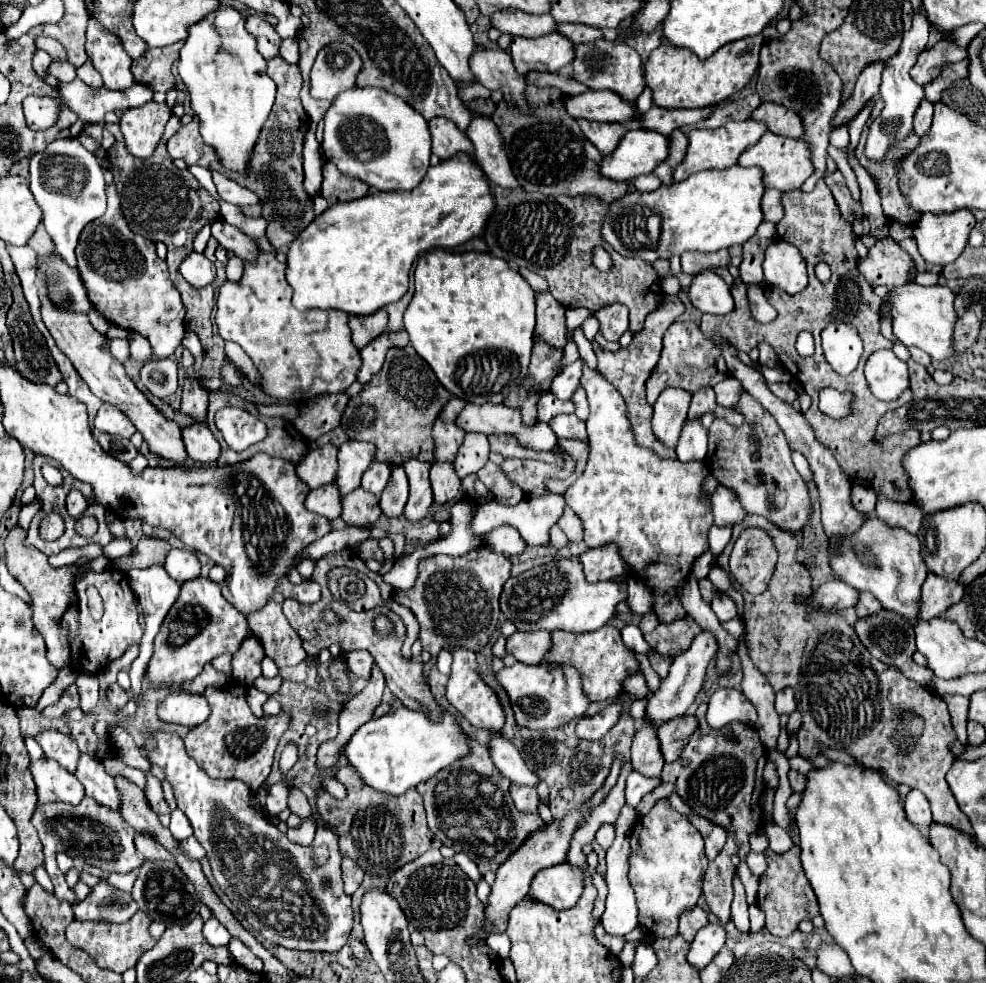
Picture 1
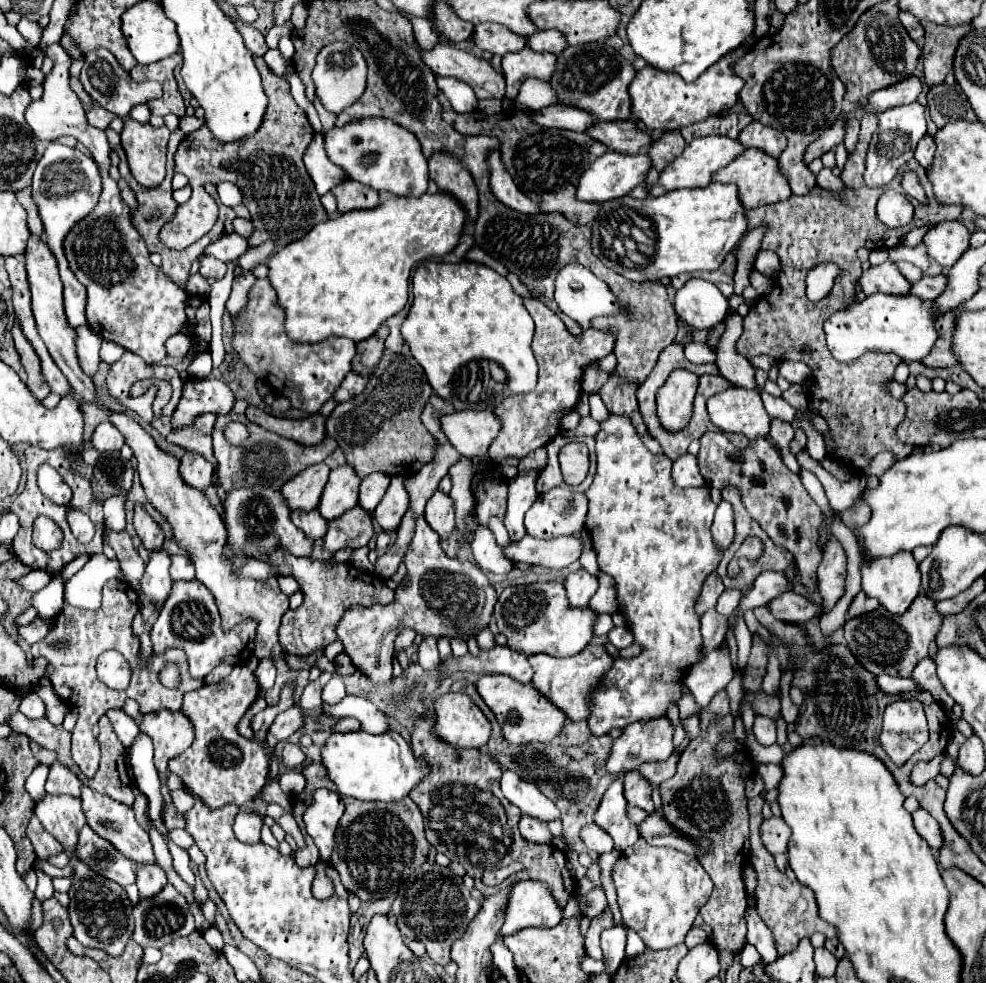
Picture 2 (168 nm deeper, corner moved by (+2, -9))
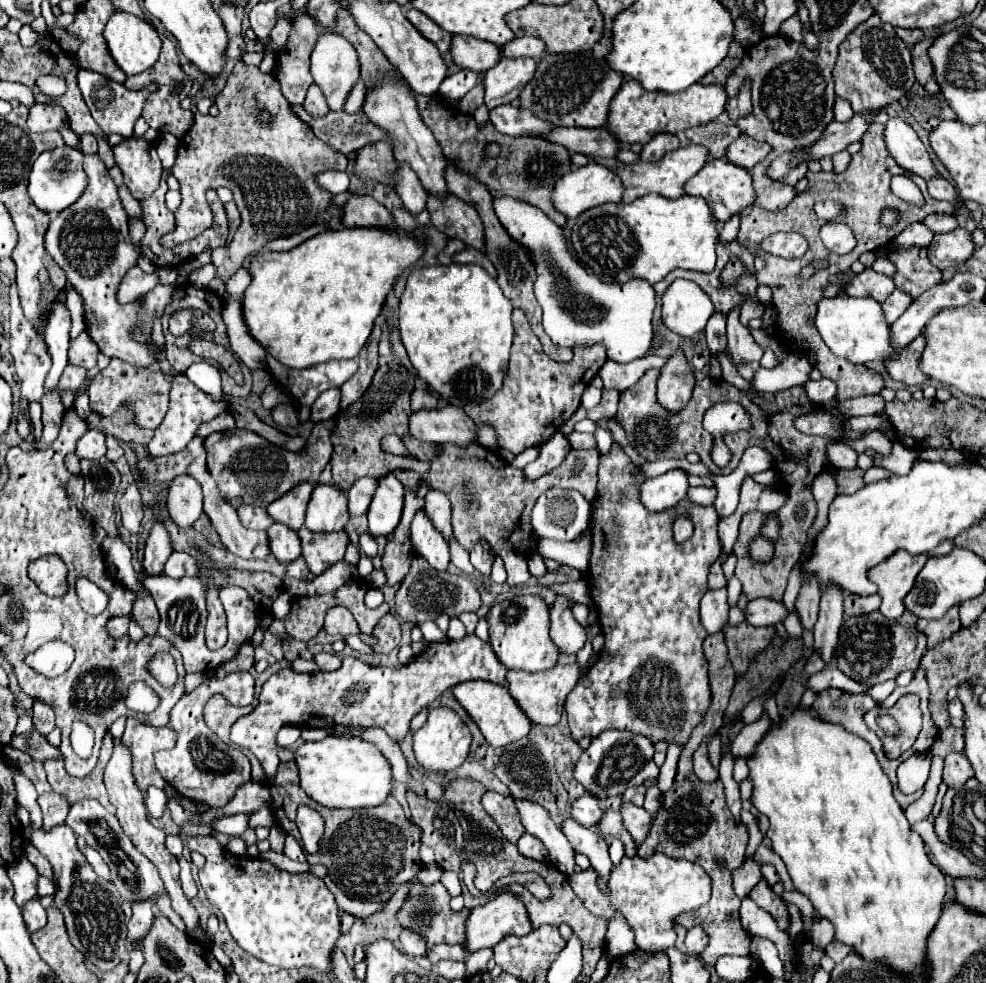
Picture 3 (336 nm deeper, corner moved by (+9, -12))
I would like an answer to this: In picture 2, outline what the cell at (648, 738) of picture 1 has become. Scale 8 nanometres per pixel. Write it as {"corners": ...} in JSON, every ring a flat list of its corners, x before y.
{"corners":[[630,772,630,776,622,778,624,782,624,798,630,806,638,806,642,810,646,810,648,814,654,812,654,802,650,798,652,786,646,784,646,780,642,780,642,776,638,776,638,772]]}

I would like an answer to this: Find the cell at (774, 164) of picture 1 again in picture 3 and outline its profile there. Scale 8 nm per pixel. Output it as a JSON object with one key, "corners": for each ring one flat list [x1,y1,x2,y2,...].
{"corners":[[709,159,709,163,687,181,685,193,689,195,701,195,711,205,715,217,719,221,729,221,733,215,743,211,745,207,751,207,755,203,755,189,753,189,753,177,745,167,733,165,727,159]]}

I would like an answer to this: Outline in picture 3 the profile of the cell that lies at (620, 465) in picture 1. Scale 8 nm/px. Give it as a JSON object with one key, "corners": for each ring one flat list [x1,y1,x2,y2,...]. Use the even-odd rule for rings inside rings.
{"corners":[[617,443,611,445,609,453,601,455,599,457,599,471,597,471,597,477,599,477,599,487,597,487,597,493,595,493,595,499,591,501,591,523,589,523,589,531,591,531,591,559,589,559,589,591,591,591,591,599,595,601,597,605,597,613,599,613,599,623,601,623,601,633,605,637,605,647,603,651,599,653,599,659,597,663,579,679,579,683,575,685,575,689,567,695,567,703,565,703,565,711,567,711,567,717,569,717,569,727,571,727,571,735,575,739,583,739,583,737,593,737,593,735,599,735,607,729,627,729,631,733,639,733,639,735,645,735,649,737,653,743,659,741,659,739,665,739,667,743,671,741,677,741,677,743,687,743,693,727,699,725,699,721,703,719,703,713,707,711,709,703,711,703,711,691,709,691,709,679,707,679,707,661,703,657,703,649,701,649,701,643,703,639,707,637,701,621,699,621,699,601,701,597,707,593,707,575,709,575,709,567,721,557,721,541,719,541,719,535,717,535,717,523,719,523,719,517,715,513,715,509,709,505,709,507,703,507,703,505,695,505,691,503,687,497,681,499,673,509,667,509,667,511,659,511,659,513,651,513,643,507,641,503,641,483,647,481,645,475,639,473,637,465,625,455,623,447,619,447],[687,513,689,519,693,521,693,527,695,527,695,533,689,541,685,543,675,543,673,539,673,523,675,519,679,519,679,515]]}

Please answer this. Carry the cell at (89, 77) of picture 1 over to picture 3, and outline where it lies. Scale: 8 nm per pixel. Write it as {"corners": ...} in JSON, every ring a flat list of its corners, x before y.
{"corners":[[83,133,79,137,79,141,81,141,81,151,83,153,95,153,97,151,97,139,95,139,93,133]]}

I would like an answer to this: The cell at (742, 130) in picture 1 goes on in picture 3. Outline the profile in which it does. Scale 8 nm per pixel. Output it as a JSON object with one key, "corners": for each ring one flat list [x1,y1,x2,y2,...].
{"corners":[[679,147,675,151,669,151,657,163,639,161,635,165,627,165,627,167,615,169,615,171,621,175,629,199,635,199,635,197,641,197,647,193,657,193,657,195,663,195,669,199,679,199,681,195,685,195,685,183,705,167,707,159,709,159,707,147]]}

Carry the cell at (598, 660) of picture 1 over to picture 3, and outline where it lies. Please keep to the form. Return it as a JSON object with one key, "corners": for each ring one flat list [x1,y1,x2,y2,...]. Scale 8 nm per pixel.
{"corners":[[579,663,571,665,557,665,547,671,529,673,529,671,509,671,509,693,515,697,519,707,525,711,525,715,537,723,537,725,557,725,565,707,567,693,575,687,575,683,581,679,581,667]]}

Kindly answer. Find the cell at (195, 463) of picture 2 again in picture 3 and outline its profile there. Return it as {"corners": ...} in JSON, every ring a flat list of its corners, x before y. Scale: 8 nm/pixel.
{"corners":[[179,475,169,483,169,515,179,527,191,527,203,513,203,493,197,479]]}

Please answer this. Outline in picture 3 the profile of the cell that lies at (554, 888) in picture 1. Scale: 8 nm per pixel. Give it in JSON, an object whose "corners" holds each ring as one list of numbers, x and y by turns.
{"corners":[[505,891,497,899,471,909,467,919,465,949,477,951,483,947,495,947,507,935,521,937,529,931,533,931,533,927,521,897]]}

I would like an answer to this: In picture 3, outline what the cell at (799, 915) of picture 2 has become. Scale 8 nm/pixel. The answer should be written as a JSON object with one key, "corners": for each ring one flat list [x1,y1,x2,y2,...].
{"corners":[[761,879,755,887,753,887,753,891,749,893,749,897,759,905,759,907,763,907,763,909,767,909,769,913,771,913,771,917,775,919,775,923,777,923,777,927,781,929,781,931,787,931,787,927,789,927,789,911,787,911,787,905,785,905,785,901,779,897,779,895,775,895,773,891,771,891,771,887,769,887,769,883,765,881,765,879]]}

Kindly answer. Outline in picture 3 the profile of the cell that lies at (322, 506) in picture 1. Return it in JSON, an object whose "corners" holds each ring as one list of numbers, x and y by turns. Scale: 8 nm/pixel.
{"corners":[[275,523,273,527,269,527,267,535,269,535,271,551,279,561,287,563,287,561,293,561,301,555,299,535,295,531,289,531,289,527,283,527,281,523]]}

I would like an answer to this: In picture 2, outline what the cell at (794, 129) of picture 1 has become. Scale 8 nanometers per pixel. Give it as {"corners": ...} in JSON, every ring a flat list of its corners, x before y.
{"corners":[[756,120,740,132,738,142,742,142,744,148,756,148,774,158,778,158,780,152,786,148,786,136,782,132,766,128,764,124]]}

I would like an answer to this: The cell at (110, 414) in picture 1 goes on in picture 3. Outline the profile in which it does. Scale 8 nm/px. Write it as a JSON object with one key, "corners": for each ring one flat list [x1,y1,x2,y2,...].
{"corners":[[89,429,79,441,77,441,77,457,83,457,83,459,99,459,103,457,107,451,107,445,105,445,105,433,101,431,95,431,95,429]]}

